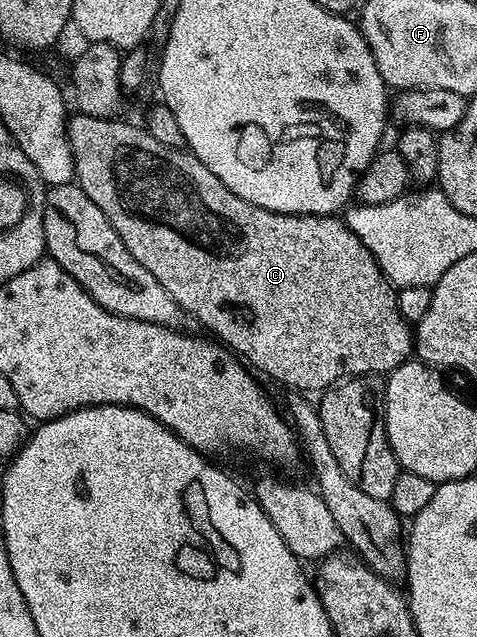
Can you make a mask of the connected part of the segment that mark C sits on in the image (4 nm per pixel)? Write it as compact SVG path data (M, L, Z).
M81 112L69 116L68 142L74 155L75 184L79 185L82 191L86 191L86 195L90 195L94 203L98 203L102 215L110 219L110 227L114 227L122 243L126 243L126 251L130 251L130 255L134 255L134 259L142 263L142 267L146 267L146 271L150 271L150 275L154 275L154 279L158 279L158 283L162 283L166 291L170 291L174 303L178 303L191 317L196 318L203 328L205 325L217 342L225 341L234 352L241 353L236 355L241 358L249 357L244 359L250 362L251 368L257 374L265 373L266 376L296 389L292 391L331 389L337 381L343 381L346 375L349 377L387 375L413 356L414 333L409 321L402 319L402 313L398 311L397 290L378 267L370 251L366 251L362 241L354 235L354 231L350 231L344 220L336 215L327 217L275 213L266 211L266 207L246 203L246 199L234 195L234 191L230 191L230 187L226 187L226 183L222 183L222 179L218 179L218 175L214 175L214 171L206 168L190 151L166 146L165 143L154 139L154 136L139 124L131 125L128 121L120 120L91 117Z

